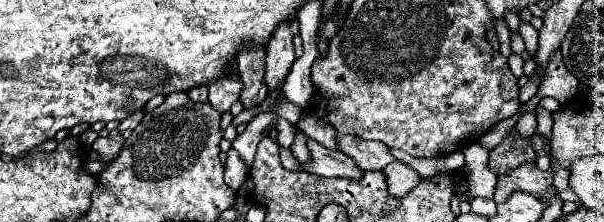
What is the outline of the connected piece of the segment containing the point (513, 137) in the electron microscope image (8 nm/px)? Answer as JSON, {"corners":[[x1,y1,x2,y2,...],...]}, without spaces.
{"corners":[[517,127,509,129,509,135,489,151,489,169,499,177,509,175,509,171,517,169,523,163,535,163,537,155,533,151,531,137,525,139]]}

